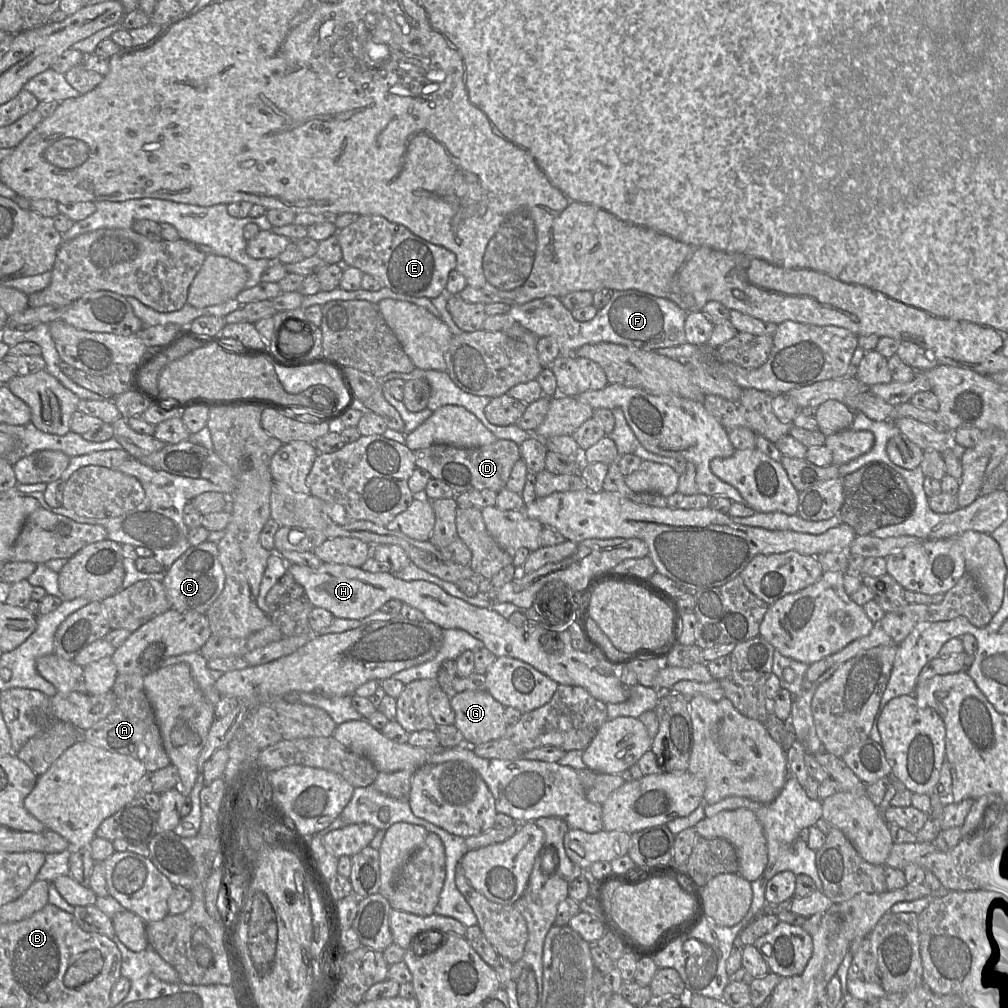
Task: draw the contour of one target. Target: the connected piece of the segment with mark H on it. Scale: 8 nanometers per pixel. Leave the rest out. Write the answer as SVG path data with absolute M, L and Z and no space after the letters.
M323 562L315 569L287 563L287 568L295 582L303 586L305 597L315 607L330 611L334 617L360 620L378 612L386 602L399 600L423 612L427 621L441 629L462 629L482 641L496 657L523 661L559 685L581 687L605 704L618 704L628 699L628 687L620 681L617 669L590 653L573 648L568 631L552 636L542 645L541 636L548 632L542 626L517 627L495 610L469 604L428 581L405 581L392 573L371 573L359 567L335 563Z

